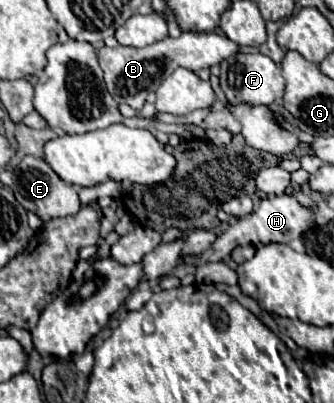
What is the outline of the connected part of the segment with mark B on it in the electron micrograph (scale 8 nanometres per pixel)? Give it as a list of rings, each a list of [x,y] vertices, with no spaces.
[[[183,31],[179,37],[167,37],[161,39],[149,47],[135,49],[135,47],[103,47],[99,51],[99,65],[105,71],[105,83],[111,93],[111,97],[117,103],[127,103],[135,111],[141,111],[145,105],[147,93],[155,91],[159,83],[169,77],[177,67],[185,67],[193,73],[199,69],[219,65],[223,59],[235,55],[239,51],[239,45],[227,39],[225,35],[217,33],[193,33],[193,31]]]

